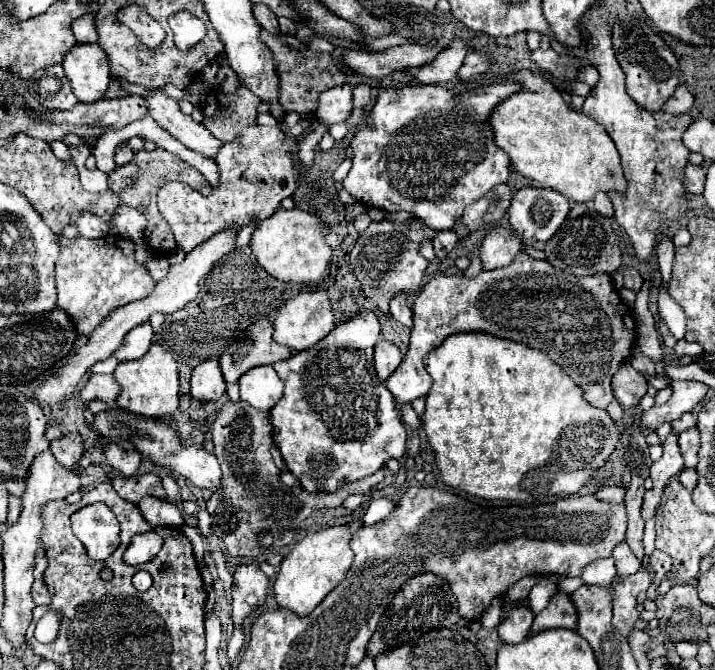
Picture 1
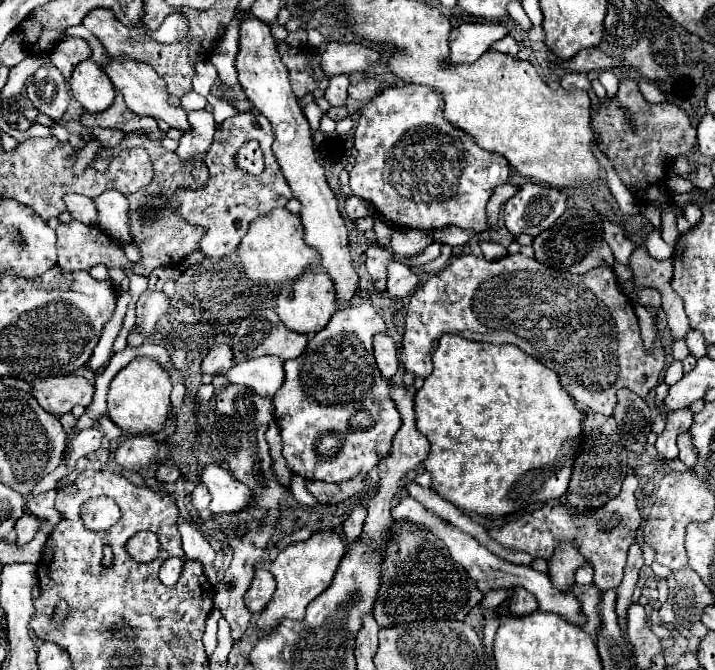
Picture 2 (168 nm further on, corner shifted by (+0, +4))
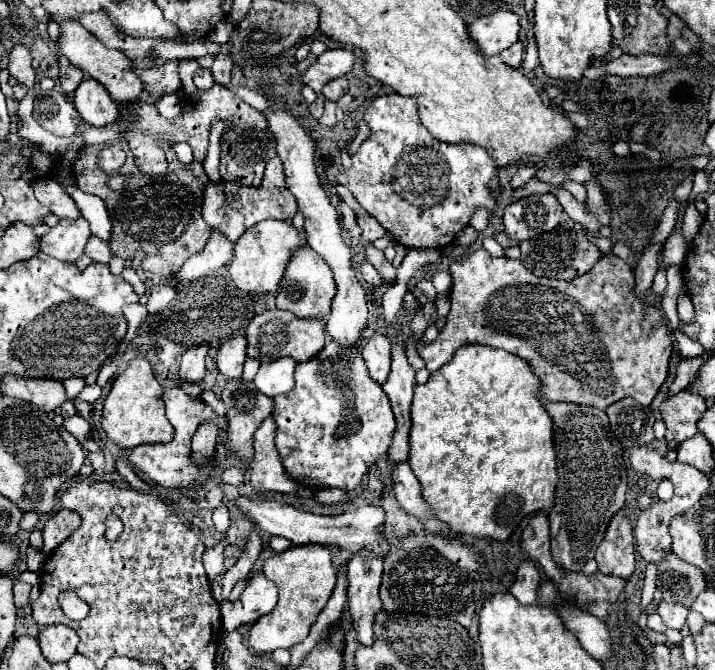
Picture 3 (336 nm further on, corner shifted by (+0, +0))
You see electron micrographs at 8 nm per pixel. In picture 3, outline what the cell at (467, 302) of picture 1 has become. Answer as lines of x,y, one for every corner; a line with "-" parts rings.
475,249
465,257
451,259
449,273
453,287
449,291
451,311
445,317
445,327
433,343
425,343
419,337
415,345
429,373
435,373
445,365
457,347
481,343
525,359
533,373
543,381
541,395
545,401
571,401
607,409
623,397
633,397
647,407
663,385
673,351
665,317
657,307
635,297
633,271
617,255
603,255
589,273
577,279
557,281
529,273
517,259
491,257
485,249

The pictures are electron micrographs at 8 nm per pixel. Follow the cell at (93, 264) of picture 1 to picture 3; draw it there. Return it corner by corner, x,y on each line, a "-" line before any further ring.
61,219
47,235
41,237
41,251
59,261
77,263
85,255
85,243
91,231
85,219

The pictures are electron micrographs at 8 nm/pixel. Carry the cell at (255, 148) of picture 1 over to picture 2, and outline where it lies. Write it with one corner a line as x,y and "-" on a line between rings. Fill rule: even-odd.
239,113
229,119
225,119
217,127
217,135
213,137
213,143
207,151
205,165
209,167
209,181
201,189
193,191
179,191
179,207
177,213
187,219
189,223
203,225
207,229
205,237
201,239
201,251
209,257
223,257
229,251
237,249
241,237
247,233
253,219
277,209
285,207
287,201
293,197
291,189
275,161
275,155
271,151
273,143
273,131
269,121
259,113
-
245,139
259,139
265,157
265,171
257,177
243,173
237,163
235,155

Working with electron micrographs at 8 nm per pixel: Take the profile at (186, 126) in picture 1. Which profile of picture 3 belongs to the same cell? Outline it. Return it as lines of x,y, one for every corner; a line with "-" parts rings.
61,23
61,39
59,39
59,49
61,53
79,69
83,69
89,77
99,81
103,87
107,87
109,95
115,101
139,101
141,95
145,93
141,77
137,77
133,63
127,59
125,53
117,49
105,47
99,39
93,39
93,35
81,25
81,23

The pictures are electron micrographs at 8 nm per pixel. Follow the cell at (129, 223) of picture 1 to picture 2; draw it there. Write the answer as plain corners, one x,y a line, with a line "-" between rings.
105,191
93,197
93,203
97,207
97,225
101,231
105,231
105,235
111,235
111,239
117,239
117,243
129,245
129,203
125,195
119,191

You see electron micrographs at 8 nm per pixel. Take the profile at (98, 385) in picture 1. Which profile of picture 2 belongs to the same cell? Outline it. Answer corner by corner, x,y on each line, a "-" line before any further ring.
77,375
35,379
29,385
37,403
55,417
65,415
75,405
87,407
93,399
93,385

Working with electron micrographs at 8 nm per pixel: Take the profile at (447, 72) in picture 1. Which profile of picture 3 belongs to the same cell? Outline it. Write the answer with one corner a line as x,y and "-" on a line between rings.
495,9
469,25
469,37
485,55
499,55
519,39
519,17
511,9

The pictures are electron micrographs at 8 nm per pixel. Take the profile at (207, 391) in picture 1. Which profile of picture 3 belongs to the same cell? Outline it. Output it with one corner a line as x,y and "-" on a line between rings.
245,337
225,341
217,353
217,369
225,379
239,379
245,363

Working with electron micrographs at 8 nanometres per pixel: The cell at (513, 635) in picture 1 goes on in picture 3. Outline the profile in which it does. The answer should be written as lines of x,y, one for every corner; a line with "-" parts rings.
523,561
519,565
517,579
511,585
511,593
521,605
537,605
539,585
541,585
541,573
537,565
531,561

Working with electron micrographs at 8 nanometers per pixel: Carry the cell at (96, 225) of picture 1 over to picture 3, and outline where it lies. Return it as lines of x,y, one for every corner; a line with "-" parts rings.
37,179
37,183
33,183
33,189
35,189
37,201
49,207
53,215
61,219
79,219
81,217
75,201
65,193
65,189
61,189
59,183
55,183
55,179

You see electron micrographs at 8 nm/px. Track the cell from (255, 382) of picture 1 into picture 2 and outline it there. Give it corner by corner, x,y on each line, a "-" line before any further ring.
265,355
261,359
237,363
229,373
225,373
225,377
231,383
251,387
263,397
273,397
283,385
283,359

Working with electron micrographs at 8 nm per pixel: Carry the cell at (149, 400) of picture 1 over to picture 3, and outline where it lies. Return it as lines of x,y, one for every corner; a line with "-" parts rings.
133,359
127,369
113,381
113,387
105,399
101,425
109,439
113,439
121,449
133,449
143,443
169,443
173,437
173,427
165,417
163,389
145,359

